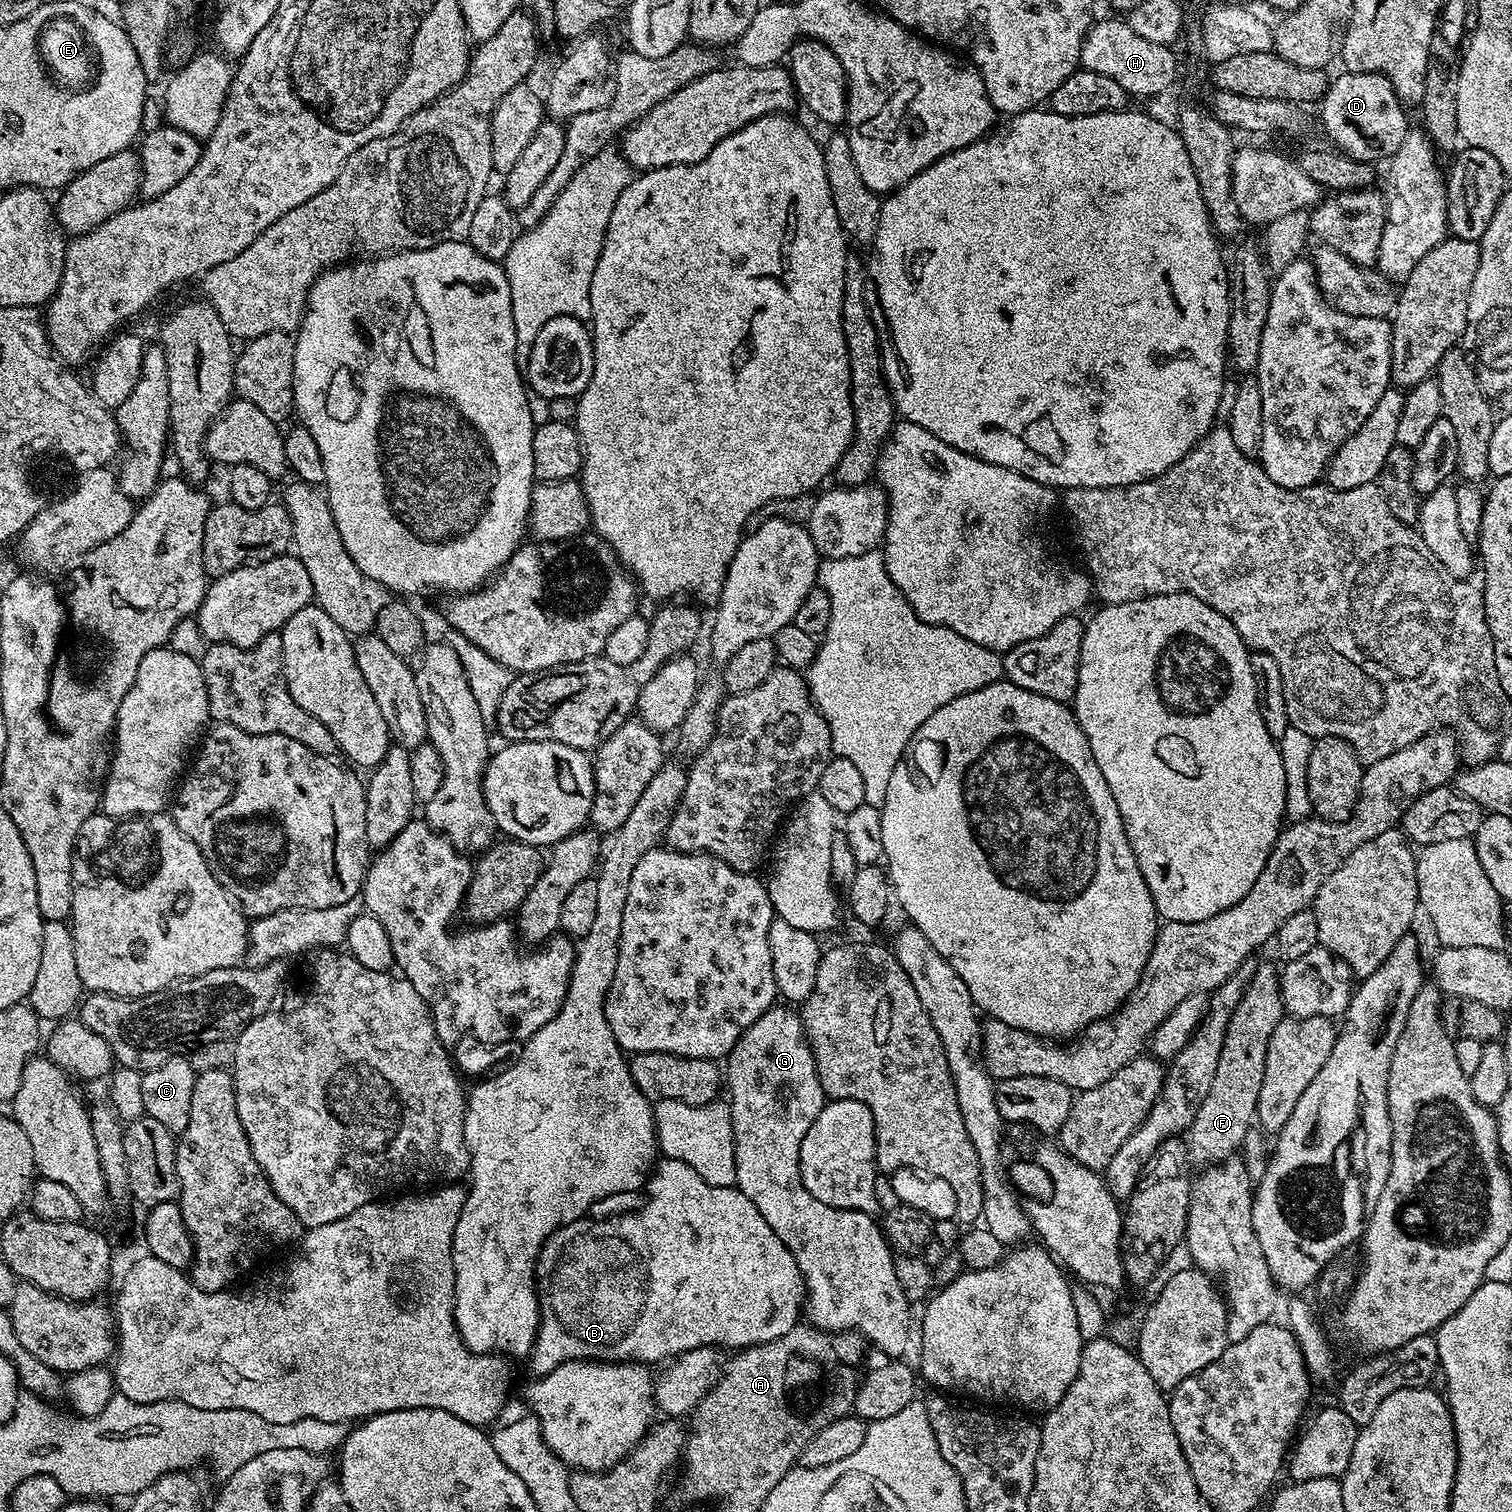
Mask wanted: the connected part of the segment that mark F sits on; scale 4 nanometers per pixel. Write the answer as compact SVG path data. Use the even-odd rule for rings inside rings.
M1263 962L1257 963L1242 1002L1238 1002L1234 1014L1230 1014L1230 1026L1226 1026L1226 1038L1222 1042L1222 1054L1218 1054L1218 1070L1210 1085L1210 1094L1206 1094L1202 1106L1198 1106L1198 1114L1186 1133L1189 1153L1197 1165L1211 1166L1233 1159L1252 1124L1254 1128L1258 1090L1262 1090L1262 1074L1266 1070L1266 1046L1270 1034L1274 1034L1274 1026L1285 1016L1280 997L1280 972Z

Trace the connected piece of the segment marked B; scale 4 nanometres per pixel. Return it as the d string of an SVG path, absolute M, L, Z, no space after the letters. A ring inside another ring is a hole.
M664 1158L651 1169L646 1181L647 1192L648 1201L645 1199L635 1211L610 1216L608 1219L597 1219L595 1222L581 1218L571 1224L563 1224L548 1235L548 1241L536 1255L536 1264L548 1264L548 1272L612 1272L612 1292L544 1292L544 1304L540 1307L540 1327L536 1329L536 1341L532 1344L530 1353L532 1368L537 1377L542 1377L559 1364L571 1360L628 1361L652 1366L655 1360L667 1361L695 1348L719 1346L721 1349L743 1350L753 1344L765 1344L774 1338L782 1338L782 1334L786 1334L786 1330L793 1328L801 1319L806 1293L804 1275L798 1270L798 1262L794 1262L794 1254L790 1254L782 1238L778 1238L778 1234L770 1230L766 1218L758 1214L758 1206L754 1206L754 1202L750 1202L750 1198L746 1198L746 1194L742 1194L739 1188L710 1186L710 1182L698 1178L698 1174L690 1170L686 1162Z

